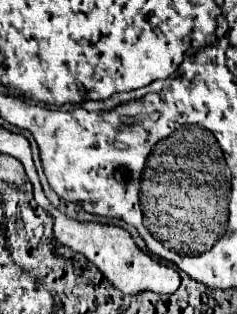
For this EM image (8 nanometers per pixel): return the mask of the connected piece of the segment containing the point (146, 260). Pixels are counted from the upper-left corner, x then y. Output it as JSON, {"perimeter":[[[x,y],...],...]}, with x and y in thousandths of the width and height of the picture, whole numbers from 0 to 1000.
{"perimeter":[[[203,675],[228,694],[228,752],[253,777],[304,790],[312,803],[354,809],[388,841],[422,854],[422,866],[456,885],[456,898],[523,936],[591,936],[591,930],[667,930],[667,936],[726,936],[759,911],[759,873],[709,841],[641,828],[608,809],[557,752],[498,720],[456,713],[397,713],[397,707],[321,707],[262,675]]]}

